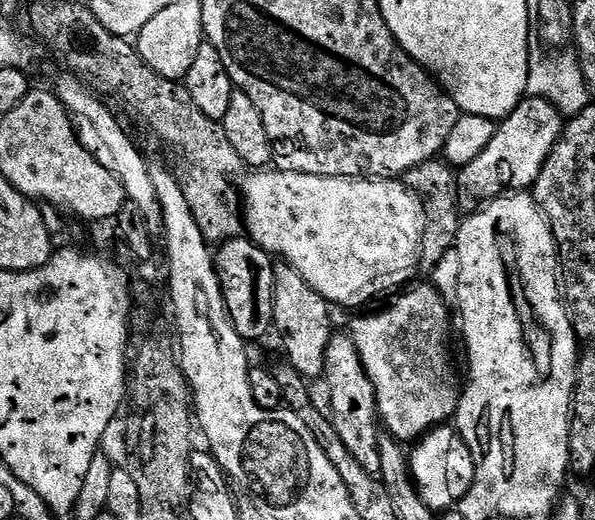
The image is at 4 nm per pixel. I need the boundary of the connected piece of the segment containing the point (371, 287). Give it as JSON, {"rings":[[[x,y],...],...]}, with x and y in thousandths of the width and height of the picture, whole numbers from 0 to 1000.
{"rings":[[[444,325],[440,331],[422,331],[408,350],[408,385],[405,377],[405,417],[412,429],[413,448],[424,465],[464,498],[484,504],[506,531],[513,531],[513,546],[534,562],[558,590],[603,588],[622,573],[635,569],[642,558],[657,558],[671,550],[696,521],[704,508],[704,492],[711,479],[714,456],[714,396],[704,377],[692,371],[676,348],[655,342],[582,342],[580,338],[526,338],[524,335],[501,335],[484,327]]]}

